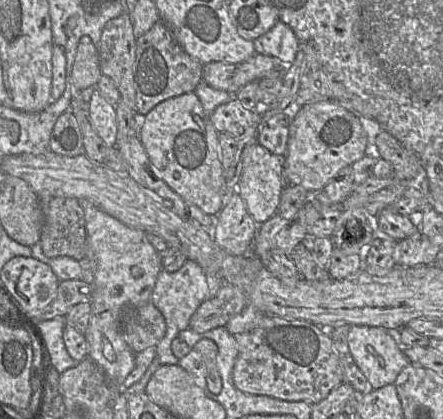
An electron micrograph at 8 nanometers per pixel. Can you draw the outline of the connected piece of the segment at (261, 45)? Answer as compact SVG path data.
M278 22L268 32L254 40L257 54L278 59L285 66L292 64L300 50L300 43L288 25Z

